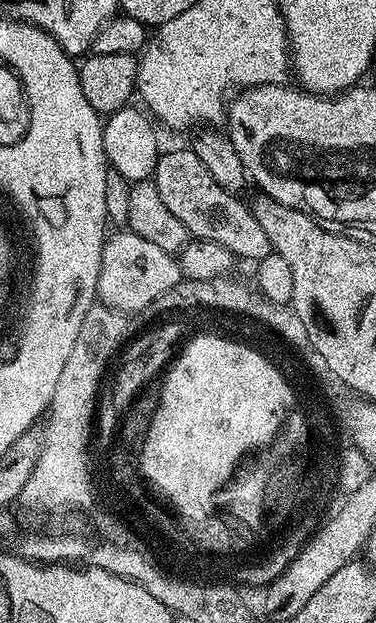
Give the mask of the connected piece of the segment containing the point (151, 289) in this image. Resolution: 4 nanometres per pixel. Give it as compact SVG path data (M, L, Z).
M117 229L103 245L97 299L100 306L110 307L113 311L141 311L144 307L152 308L157 298L173 289L182 279L180 262L172 254L147 241L147 237L139 237L134 231Z

